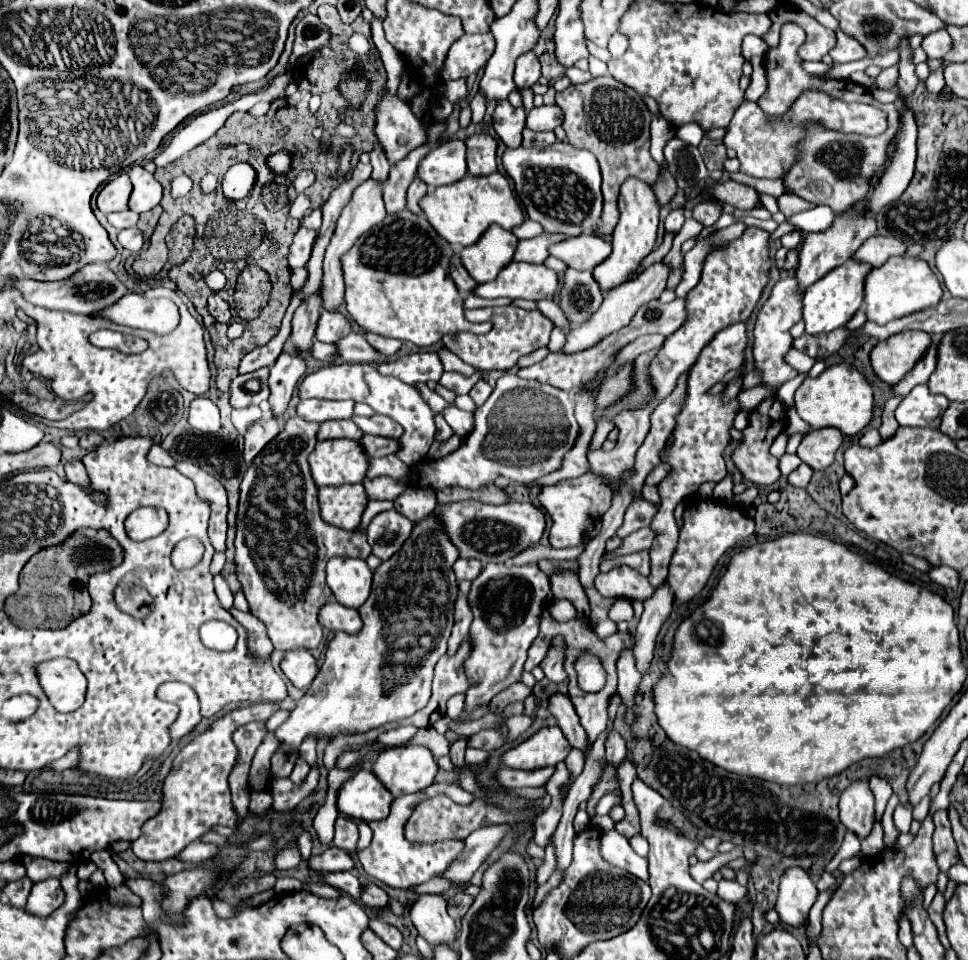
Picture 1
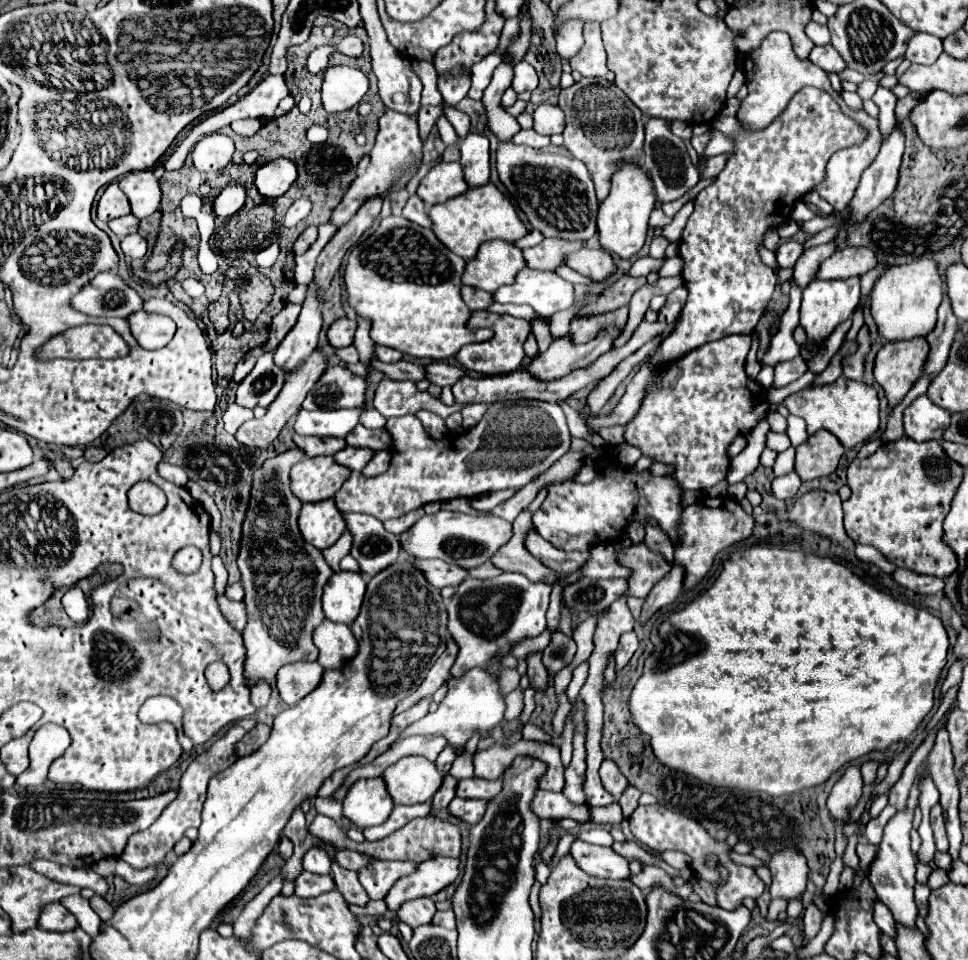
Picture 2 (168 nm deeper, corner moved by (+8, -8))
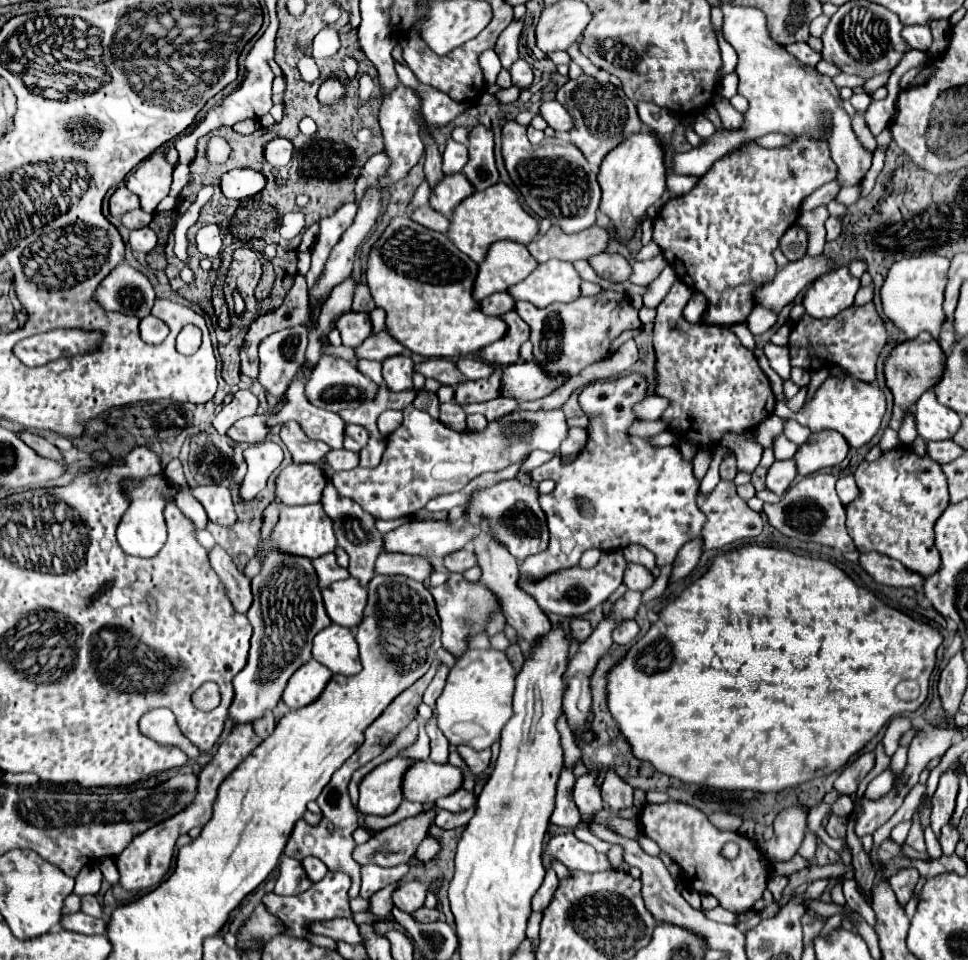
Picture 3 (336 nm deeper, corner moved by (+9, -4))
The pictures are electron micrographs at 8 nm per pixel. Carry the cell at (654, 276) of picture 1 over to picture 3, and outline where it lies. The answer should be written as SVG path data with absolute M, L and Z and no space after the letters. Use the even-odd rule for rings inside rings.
M535 360L517 362L507 366L503 372L501 396L515 400L535 400L557 390L567 380L569 376L565 376L565 380L553 380L553 376L545 376L545 372L537 368Z

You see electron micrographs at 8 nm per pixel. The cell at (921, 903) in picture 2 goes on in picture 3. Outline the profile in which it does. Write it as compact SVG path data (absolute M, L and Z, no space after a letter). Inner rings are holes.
M903 868L897 874L889 878L889 884L897 896L897 900L905 906L915 890L915 884L919 882L919 872L915 868Z

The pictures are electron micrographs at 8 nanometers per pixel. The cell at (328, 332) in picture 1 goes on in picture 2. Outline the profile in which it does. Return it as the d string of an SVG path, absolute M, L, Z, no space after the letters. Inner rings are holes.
M338 318L330 328L328 328L328 340L334 348L344 348L354 342L354 332L356 332L356 320L352 318Z

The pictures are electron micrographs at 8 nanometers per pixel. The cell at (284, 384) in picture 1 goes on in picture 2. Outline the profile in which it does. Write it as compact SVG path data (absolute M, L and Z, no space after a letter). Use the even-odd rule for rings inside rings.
M314 282L308 284L298 324L288 332L288 336L276 348L276 360L278 364L286 364L286 372L290 372L292 366L298 364L298 360L302 360L302 356L310 356L310 352L318 346L318 336L324 324L322 304L324 304L322 292L316 288Z

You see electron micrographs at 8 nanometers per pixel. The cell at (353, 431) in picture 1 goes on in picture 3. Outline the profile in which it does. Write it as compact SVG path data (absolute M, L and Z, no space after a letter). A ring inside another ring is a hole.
M285 422L283 424L281 440L289 448L293 462L299 462L299 464L305 464L305 462L319 464L325 460L327 452L331 450L331 448L325 448L325 444L307 438L297 422Z

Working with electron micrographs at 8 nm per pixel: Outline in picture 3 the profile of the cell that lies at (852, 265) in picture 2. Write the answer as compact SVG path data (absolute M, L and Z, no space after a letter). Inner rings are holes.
M825 254L813 256L813 258L805 256L801 260L789 262L783 270L777 272L777 276L769 284L761 286L755 292L755 302L779 312L783 306L793 302L801 290L813 284L817 276L823 276L833 268L837 268L835 262Z

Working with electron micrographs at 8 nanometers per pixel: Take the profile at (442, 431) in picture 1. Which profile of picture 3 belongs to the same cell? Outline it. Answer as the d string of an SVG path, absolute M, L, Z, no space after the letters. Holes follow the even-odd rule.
M425 388L417 392L417 398L413 402L413 406L417 410L423 410L423 412L429 412L433 418L439 418L439 400L433 392L427 392Z

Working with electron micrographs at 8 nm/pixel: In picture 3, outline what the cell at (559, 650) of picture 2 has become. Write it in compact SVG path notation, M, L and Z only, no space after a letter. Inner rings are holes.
M573 618L569 622L569 628L571 628L571 638L581 644L587 640L587 636L591 634L591 624L587 620L581 620L581 618Z

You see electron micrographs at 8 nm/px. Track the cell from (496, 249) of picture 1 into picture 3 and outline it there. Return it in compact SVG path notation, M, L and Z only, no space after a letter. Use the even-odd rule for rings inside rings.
M509 240L491 244L485 260L479 264L473 298L479 302L493 292L505 292L509 286L527 278L535 266L537 260L523 244Z

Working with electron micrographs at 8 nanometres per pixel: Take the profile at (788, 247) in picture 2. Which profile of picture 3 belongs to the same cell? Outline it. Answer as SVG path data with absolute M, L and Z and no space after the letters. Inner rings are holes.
M791 226L781 238L779 250L787 256L789 262L795 262L797 258L807 256L807 232L799 226Z

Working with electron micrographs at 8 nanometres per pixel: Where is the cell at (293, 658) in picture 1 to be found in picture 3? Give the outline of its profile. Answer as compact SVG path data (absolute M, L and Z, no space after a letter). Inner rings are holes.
M311 658L289 678L289 684L285 686L285 692L283 692L283 702L291 710L311 704L323 692L331 676L333 674L323 664Z

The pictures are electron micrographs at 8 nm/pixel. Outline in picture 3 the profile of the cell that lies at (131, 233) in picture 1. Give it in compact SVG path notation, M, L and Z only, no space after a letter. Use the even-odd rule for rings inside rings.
M141 228L141 230L133 230L129 234L129 246L131 250L139 250L139 252L149 252L153 246L157 244L157 236L151 228Z

